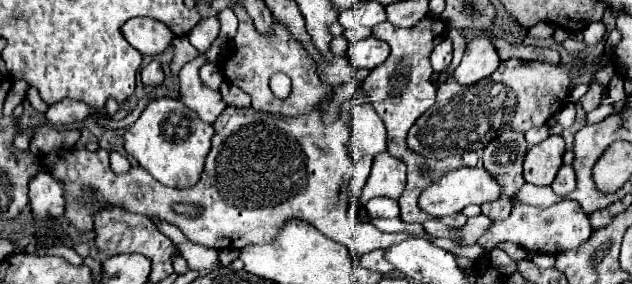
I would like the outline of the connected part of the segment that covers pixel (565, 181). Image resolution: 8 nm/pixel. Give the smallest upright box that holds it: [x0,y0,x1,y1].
[551,165,576,196]

